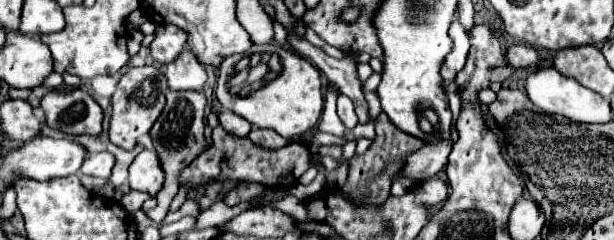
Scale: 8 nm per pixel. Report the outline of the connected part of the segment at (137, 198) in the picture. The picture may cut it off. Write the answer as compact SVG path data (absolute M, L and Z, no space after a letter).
M131 190L129 193L124 194L120 200L122 206L127 212L132 213L140 210L143 203L150 198L150 195L145 192Z

